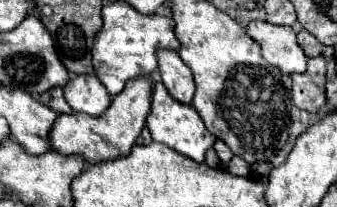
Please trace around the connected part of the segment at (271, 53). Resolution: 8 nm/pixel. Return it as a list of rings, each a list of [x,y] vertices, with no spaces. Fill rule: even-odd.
[[[251,21],[247,33],[261,45],[265,61],[279,67],[285,75],[303,73],[307,67],[307,57],[297,45],[297,33],[293,27],[271,25],[267,21]]]

